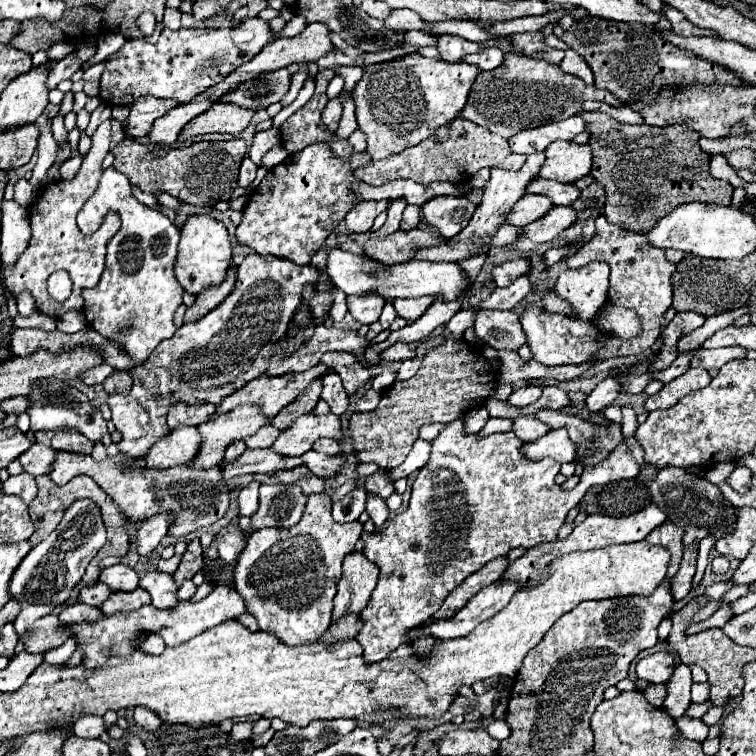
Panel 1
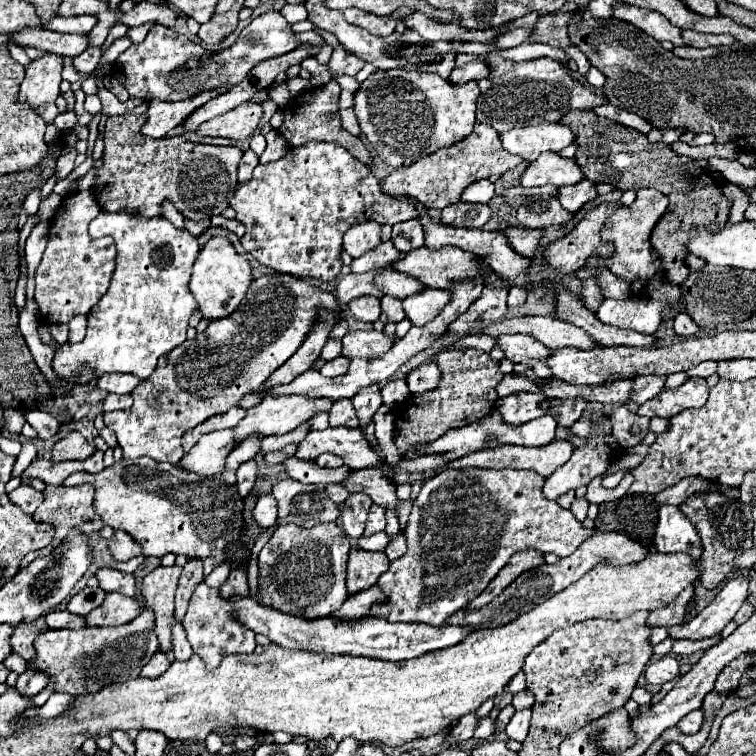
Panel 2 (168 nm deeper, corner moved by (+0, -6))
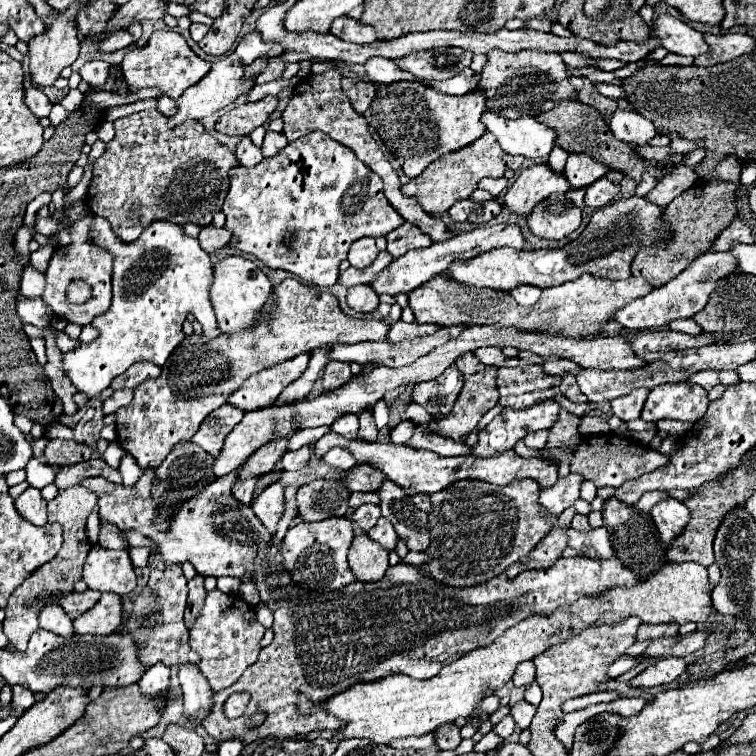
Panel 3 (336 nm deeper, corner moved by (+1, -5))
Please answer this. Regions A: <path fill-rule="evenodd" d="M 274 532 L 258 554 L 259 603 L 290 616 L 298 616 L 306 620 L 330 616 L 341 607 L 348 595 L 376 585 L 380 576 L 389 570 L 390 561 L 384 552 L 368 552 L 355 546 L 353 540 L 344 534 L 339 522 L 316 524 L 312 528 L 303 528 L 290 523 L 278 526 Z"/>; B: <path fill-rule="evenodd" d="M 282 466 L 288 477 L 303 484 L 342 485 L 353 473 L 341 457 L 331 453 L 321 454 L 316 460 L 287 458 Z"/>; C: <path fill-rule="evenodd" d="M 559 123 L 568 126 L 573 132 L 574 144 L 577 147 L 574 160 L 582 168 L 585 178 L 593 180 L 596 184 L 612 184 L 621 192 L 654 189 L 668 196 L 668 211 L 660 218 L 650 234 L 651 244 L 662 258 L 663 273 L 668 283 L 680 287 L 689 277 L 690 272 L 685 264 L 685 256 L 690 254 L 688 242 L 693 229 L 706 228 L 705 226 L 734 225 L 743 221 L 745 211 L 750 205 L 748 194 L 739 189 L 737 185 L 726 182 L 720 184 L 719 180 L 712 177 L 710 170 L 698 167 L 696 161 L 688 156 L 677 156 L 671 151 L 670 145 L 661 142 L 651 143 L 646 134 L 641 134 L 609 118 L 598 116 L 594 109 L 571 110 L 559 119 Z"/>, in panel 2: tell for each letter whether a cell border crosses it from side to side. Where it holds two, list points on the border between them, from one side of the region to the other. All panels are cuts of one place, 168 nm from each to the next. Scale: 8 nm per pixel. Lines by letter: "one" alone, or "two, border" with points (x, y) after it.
A: two, border (354, 545), (348, 552), (345, 564), (345, 584), (349, 594)
B: two, border (315, 460), (319, 466), (333, 468), (343, 465)
C: two, border (721, 184), (719, 189), (730, 202), (726, 224)

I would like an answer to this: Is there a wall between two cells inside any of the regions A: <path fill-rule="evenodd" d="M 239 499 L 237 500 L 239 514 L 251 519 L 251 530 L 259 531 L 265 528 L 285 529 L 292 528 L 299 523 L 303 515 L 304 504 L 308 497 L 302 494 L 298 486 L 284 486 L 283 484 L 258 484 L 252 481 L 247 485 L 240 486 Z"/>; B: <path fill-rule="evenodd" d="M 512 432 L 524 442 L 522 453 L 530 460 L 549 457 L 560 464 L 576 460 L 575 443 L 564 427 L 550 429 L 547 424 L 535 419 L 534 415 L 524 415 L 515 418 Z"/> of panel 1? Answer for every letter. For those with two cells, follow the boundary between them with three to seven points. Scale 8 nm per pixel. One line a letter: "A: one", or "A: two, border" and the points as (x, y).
A: two, border (260, 485), (257, 490), (257, 507), (249, 516)
B: two, border (549, 428), (540, 438), (533, 442), (524, 443)

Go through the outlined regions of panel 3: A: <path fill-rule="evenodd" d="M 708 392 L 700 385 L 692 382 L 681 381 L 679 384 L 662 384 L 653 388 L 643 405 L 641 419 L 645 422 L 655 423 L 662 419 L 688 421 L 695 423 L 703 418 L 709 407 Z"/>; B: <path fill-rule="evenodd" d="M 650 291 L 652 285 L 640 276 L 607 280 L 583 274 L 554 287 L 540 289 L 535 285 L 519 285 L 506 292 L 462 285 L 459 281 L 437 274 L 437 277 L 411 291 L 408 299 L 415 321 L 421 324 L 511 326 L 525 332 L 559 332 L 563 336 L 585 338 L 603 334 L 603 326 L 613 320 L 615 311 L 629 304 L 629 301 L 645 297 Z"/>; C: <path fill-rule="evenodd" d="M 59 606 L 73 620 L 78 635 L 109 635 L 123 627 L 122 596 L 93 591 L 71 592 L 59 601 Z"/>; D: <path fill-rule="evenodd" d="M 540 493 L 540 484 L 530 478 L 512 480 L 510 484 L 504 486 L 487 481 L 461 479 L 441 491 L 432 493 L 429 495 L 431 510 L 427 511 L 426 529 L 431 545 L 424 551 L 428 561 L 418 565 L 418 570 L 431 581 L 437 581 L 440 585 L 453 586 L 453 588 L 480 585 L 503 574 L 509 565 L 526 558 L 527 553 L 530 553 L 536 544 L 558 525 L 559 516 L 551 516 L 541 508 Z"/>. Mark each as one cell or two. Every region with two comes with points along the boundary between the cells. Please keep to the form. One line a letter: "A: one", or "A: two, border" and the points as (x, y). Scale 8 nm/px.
A: one
B: two, border (543, 289), (539, 297), (530, 306), (524, 306), (517, 302), (511, 296), (511, 292)
C: two, border (102, 593), (90, 608), (72, 619)
D: one

